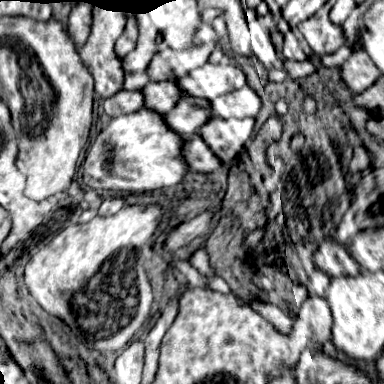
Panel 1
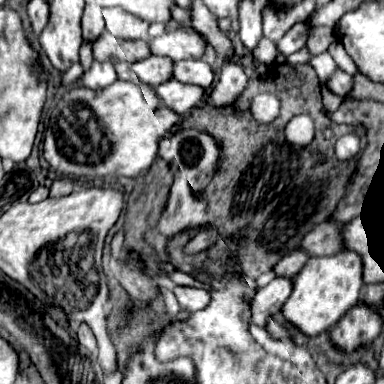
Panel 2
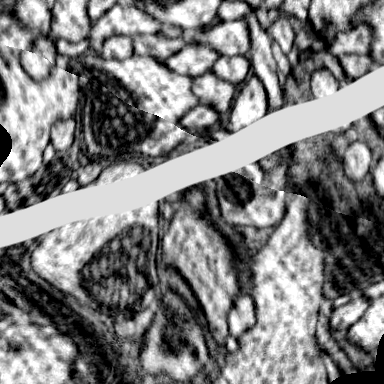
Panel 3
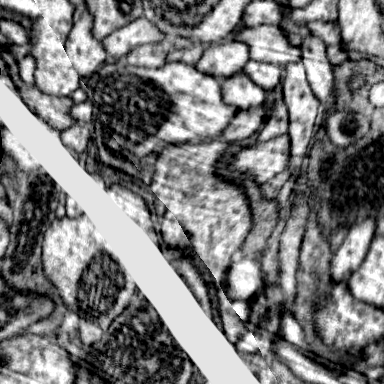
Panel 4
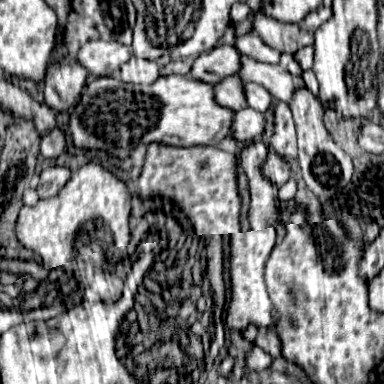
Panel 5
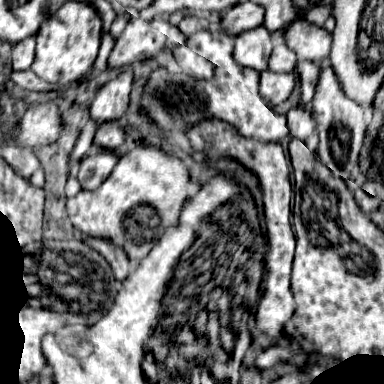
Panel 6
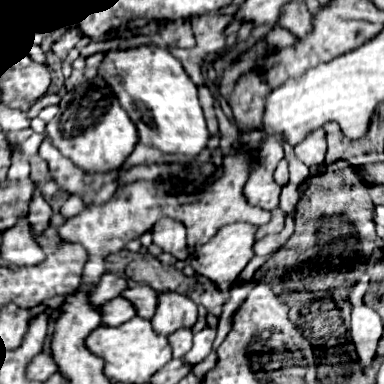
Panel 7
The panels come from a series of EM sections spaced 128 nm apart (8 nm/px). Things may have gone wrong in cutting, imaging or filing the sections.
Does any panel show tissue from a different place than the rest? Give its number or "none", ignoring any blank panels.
7

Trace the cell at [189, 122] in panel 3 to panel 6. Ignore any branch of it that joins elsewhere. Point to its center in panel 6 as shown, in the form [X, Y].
[277, 89]

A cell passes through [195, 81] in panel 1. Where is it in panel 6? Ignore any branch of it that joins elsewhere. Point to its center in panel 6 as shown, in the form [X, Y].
[312, 43]

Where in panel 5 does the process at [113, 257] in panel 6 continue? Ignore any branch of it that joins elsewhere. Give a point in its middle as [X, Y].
[109, 288]

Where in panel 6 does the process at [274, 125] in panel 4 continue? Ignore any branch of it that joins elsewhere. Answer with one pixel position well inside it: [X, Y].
[343, 259]

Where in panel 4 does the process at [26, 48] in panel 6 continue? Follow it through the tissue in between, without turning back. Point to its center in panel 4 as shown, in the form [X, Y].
[13, 31]

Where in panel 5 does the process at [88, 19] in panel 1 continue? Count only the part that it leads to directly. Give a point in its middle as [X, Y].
[23, 29]

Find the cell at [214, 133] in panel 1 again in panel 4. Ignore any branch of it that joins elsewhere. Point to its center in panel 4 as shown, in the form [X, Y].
[239, 92]

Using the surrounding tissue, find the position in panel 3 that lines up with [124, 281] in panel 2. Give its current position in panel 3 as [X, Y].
[174, 284]

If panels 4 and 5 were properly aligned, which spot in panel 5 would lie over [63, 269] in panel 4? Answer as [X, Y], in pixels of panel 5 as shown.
[44, 254]

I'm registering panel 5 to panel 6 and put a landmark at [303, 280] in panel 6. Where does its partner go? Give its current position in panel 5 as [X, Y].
[278, 282]

